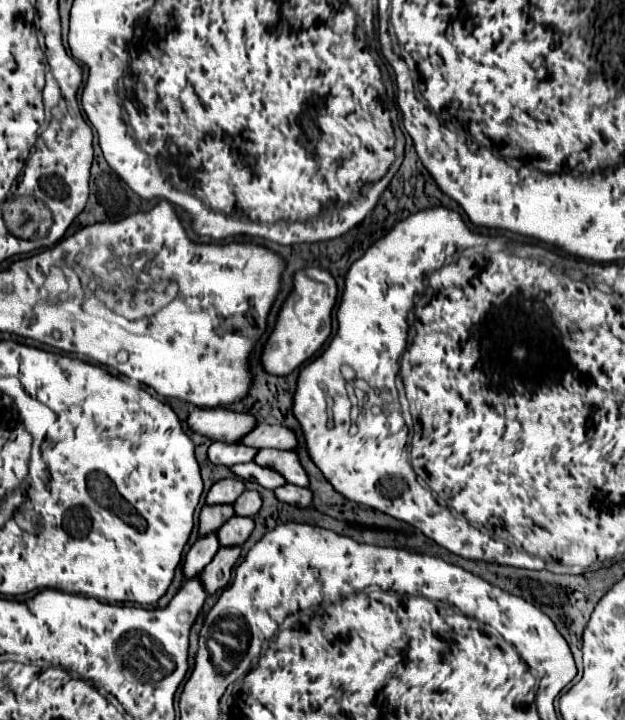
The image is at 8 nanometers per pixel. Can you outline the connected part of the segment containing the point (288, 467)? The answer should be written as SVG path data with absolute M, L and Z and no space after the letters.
M259 449L253 461L257 465L261 465L261 467L269 467L269 469L281 473L287 483L293 483L293 485L299 485L299 487L307 487L309 485L307 473L299 465L299 459L297 459L295 451Z

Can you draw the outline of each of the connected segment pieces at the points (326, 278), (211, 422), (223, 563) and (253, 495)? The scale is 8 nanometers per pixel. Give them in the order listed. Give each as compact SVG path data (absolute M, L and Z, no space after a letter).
M307 267L297 271L293 275L293 289L285 297L277 313L275 327L263 347L261 367L269 375L287 375L299 365L303 365L307 359L311 359L331 335L331 309L335 301L337 301L337 285L335 279L325 269Z
M195 409L187 417L187 425L201 433L207 435L213 441L223 441L223 443L237 443L243 435L247 435L257 423L255 417L247 413L235 413L229 409Z
M221 547L213 561L201 571L199 581L207 595L213 595L229 585L231 569L239 559L239 547Z
M245 491L235 503L233 509L237 515L247 515L247 517L255 517L261 509L261 497L257 491Z

